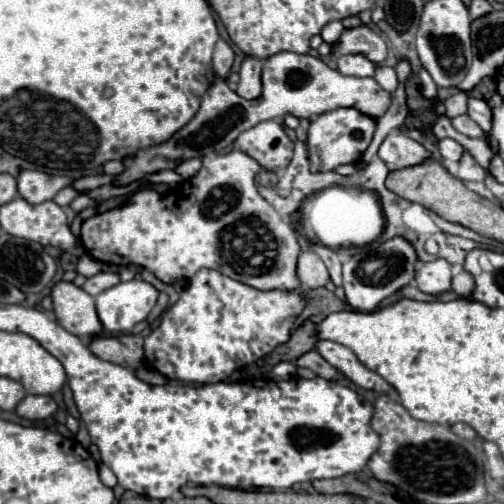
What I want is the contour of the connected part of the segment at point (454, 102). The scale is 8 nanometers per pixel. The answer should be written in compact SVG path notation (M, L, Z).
M457 93L457 95L453 95L453 97L447 99L447 117L449 119L465 115L465 111L467 111L467 95Z

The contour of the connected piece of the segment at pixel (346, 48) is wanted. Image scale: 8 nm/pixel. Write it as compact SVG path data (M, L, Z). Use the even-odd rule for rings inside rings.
M367 25L343 29L341 37L343 37L343 53L359 53L377 65L383 63L383 59L387 57L385 41Z

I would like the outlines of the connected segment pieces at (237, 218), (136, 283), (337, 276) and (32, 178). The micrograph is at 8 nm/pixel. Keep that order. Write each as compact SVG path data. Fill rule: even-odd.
M239 149L225 155L205 157L197 177L191 177L181 185L183 193L159 195L150 187L142 187L121 207L85 219L81 225L81 243L85 251L101 263L139 265L149 269L167 285L173 285L177 279L191 279L199 269L207 267L261 291L297 289L301 283L297 279L295 265L301 245L295 229L285 223L279 213L257 193L255 177L259 171L261 165Z
M141 279L125 281L103 291L95 299L97 315L105 331L129 333L139 321L147 319L157 295L159 291Z
M311 245L311 249L323 259L325 267L329 269L329 275L331 275L331 281L335 285L341 285L341 261L337 257L337 251L335 249L329 249L325 245Z
M21 171L17 177L17 189L19 195L27 203L43 203L55 197L57 191L67 187L71 183L69 177L57 177L57 175L47 175L41 171Z

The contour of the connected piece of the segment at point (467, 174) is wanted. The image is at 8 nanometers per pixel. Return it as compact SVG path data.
M465 153L463 159L459 161L457 177L459 177L461 181L483 181L483 179L487 177L487 171L485 171L483 167L479 167L469 153Z

